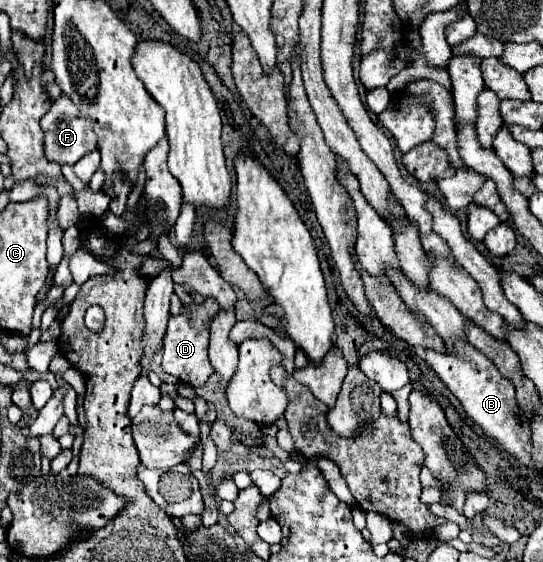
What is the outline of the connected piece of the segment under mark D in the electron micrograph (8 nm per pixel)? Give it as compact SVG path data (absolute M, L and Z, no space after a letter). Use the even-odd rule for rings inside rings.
M205 299L203 305L193 305L193 307L183 307L179 315L171 315L169 317L169 325L167 325L167 333L163 339L163 371L169 375L179 377L183 383L197 387L203 387L209 379L209 375L213 375L213 367L209 369L209 357L207 357L207 343L209 343L209 325L213 321L213 317L217 315L219 305L215 303L215 299Z

